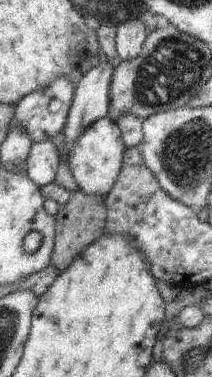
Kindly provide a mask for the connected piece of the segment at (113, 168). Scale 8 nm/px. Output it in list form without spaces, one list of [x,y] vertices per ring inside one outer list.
[[[107,116],[96,120],[75,141],[68,164],[78,190],[86,195],[107,196],[115,184],[122,169],[122,158],[126,148],[122,139],[121,129]]]

